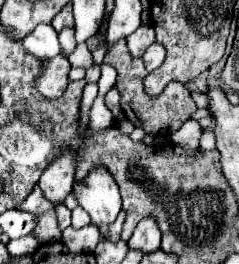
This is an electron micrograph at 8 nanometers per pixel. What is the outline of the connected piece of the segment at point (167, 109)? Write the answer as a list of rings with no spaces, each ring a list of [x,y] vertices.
[[[117,40],[111,46],[103,64],[111,64],[117,70],[115,88],[121,92],[121,108],[123,108],[127,120],[133,126],[143,128],[147,134],[173,134],[197,110],[189,90],[183,84],[169,84],[169,88],[165,88],[165,92],[157,100],[149,100],[149,96],[145,96],[145,90],[143,90],[143,78],[145,78],[147,70],[143,66],[141,58],[133,58],[129,54],[125,40]]]

